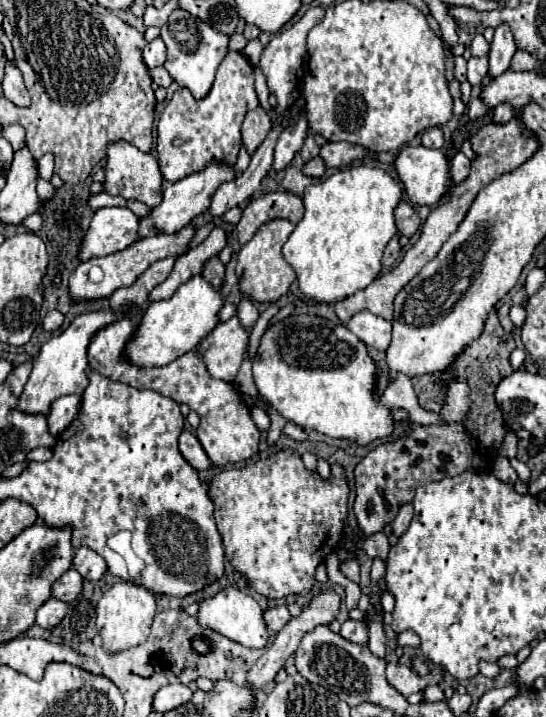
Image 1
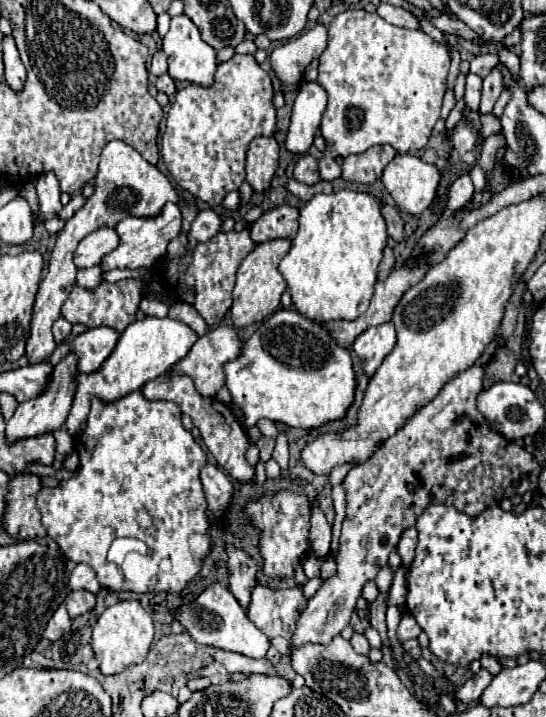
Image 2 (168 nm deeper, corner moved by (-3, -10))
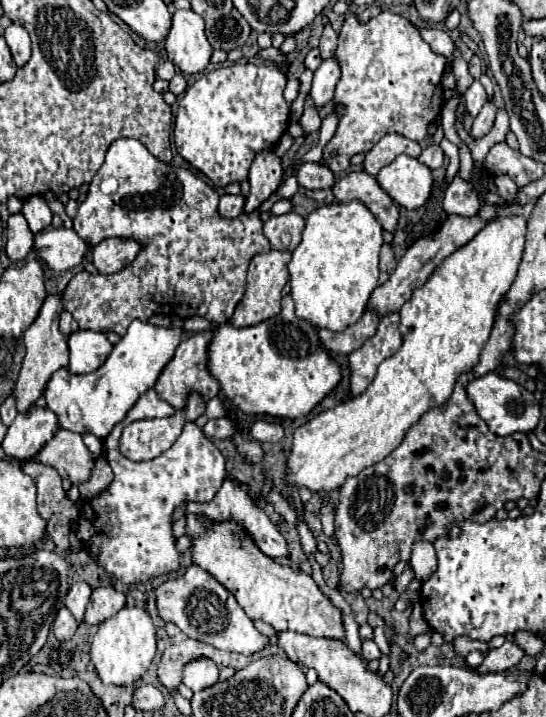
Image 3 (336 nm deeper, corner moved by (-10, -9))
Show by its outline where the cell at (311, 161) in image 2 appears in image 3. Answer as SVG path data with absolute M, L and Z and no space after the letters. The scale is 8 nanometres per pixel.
M320 163L300 165L296 177L300 187L306 187L306 189L328 189L334 185L334 173Z

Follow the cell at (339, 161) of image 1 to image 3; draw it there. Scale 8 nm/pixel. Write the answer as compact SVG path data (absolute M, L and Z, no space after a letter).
M386 133L368 153L364 159L364 171L370 175L376 175L382 167L390 165L398 155L410 155L410 157L418 157L422 153L420 143L398 135L398 133Z

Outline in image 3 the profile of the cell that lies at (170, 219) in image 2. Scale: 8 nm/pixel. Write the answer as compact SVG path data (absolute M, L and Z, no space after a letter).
M108 239L92 249L92 263L98 273L110 275L120 271L124 265L128 265L128 261L132 261L132 257L136 257L138 251L140 245L136 241Z

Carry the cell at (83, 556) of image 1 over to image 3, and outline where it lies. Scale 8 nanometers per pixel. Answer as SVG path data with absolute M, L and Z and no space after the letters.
M74 583L64 599L64 605L74 615L76 623L84 621L84 609L86 609L86 603L90 599L90 593L92 593L92 589L86 583Z

